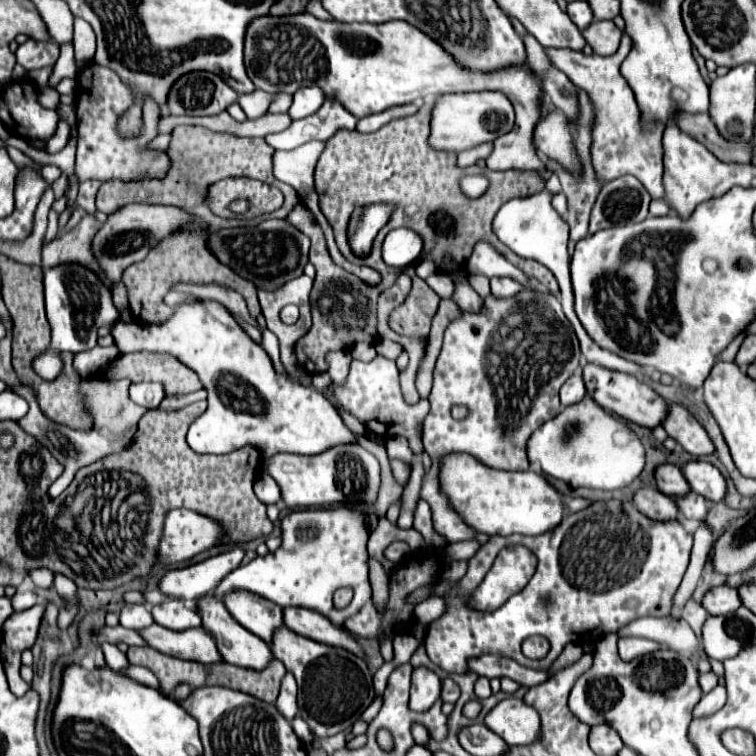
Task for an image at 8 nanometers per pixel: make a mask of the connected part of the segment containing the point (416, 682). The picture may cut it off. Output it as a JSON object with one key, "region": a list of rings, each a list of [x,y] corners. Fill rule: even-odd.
{"region":[[[413,667],[411,673],[411,701],[413,711],[427,711],[441,693],[441,681],[435,671],[427,667]]]}

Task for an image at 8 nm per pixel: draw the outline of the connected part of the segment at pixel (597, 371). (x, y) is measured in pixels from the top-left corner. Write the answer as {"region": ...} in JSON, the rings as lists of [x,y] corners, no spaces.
{"region":[[[587,363],[583,367],[583,383],[587,387],[587,395],[595,403],[599,403],[605,411],[611,411],[611,413],[619,415],[621,419],[627,419],[627,421],[637,423],[641,427],[653,429],[655,425],[661,425],[661,421],[667,413],[667,403],[647,383],[637,379],[635,375]]]}

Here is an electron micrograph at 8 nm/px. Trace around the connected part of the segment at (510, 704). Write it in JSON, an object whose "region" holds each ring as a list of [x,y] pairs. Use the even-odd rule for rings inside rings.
{"region":[[[507,697],[497,703],[483,719],[485,727],[497,733],[507,745],[529,745],[539,733],[539,715],[521,699]]]}

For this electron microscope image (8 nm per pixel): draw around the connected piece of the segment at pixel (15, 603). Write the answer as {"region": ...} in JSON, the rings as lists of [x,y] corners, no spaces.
{"region":[[[33,591],[15,593],[15,595],[11,597],[11,607],[13,607],[13,611],[25,611],[25,609],[33,607],[37,601],[39,601],[39,597],[37,597],[37,593],[33,593]]]}

